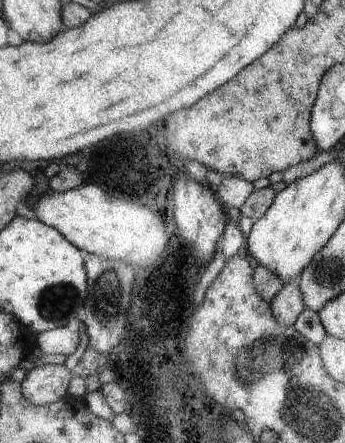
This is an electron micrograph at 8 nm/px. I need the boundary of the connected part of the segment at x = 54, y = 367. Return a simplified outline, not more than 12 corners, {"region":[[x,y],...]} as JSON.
{"region":[[65,364],[27,371],[22,394],[36,406],[68,396]]}

